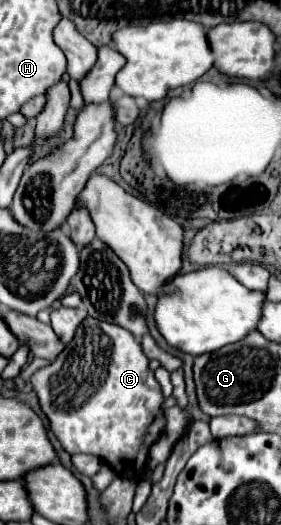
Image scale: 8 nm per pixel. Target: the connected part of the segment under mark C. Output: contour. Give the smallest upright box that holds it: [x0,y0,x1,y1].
[30,318,166,482]

